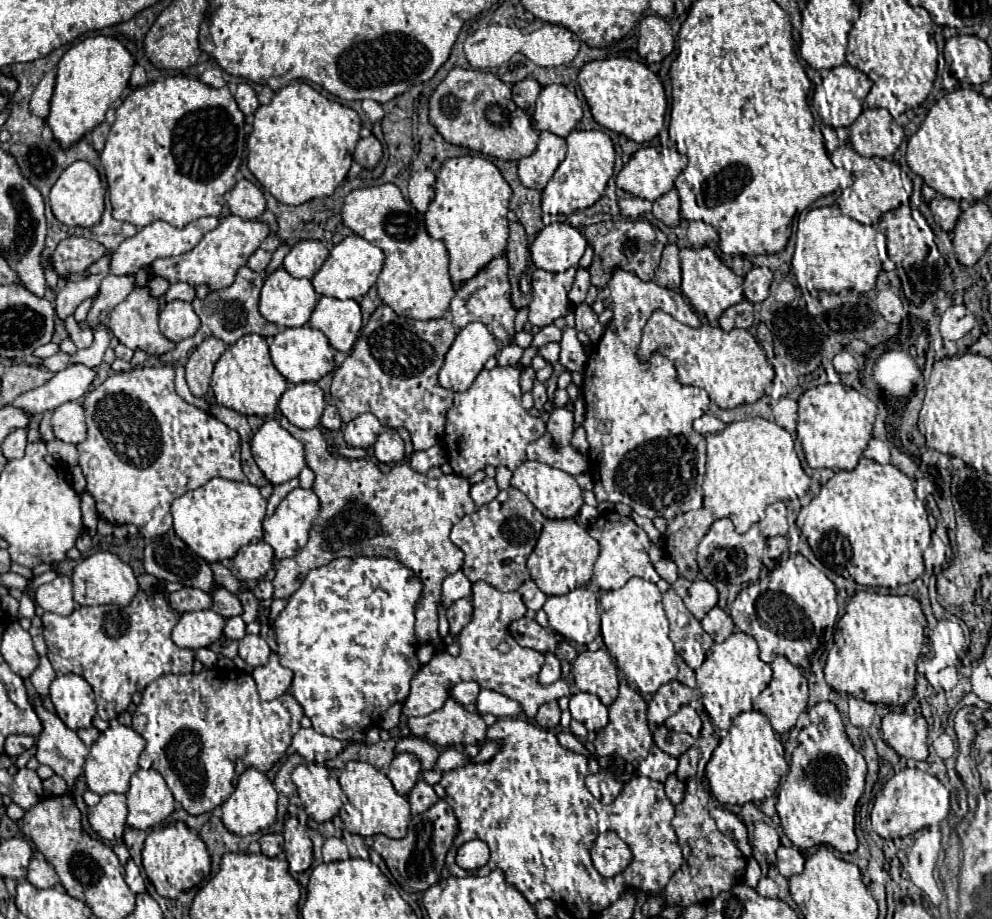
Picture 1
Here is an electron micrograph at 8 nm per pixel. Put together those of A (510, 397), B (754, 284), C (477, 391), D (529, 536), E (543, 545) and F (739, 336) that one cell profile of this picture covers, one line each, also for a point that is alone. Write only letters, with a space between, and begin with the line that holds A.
A C
B
D
E
F

